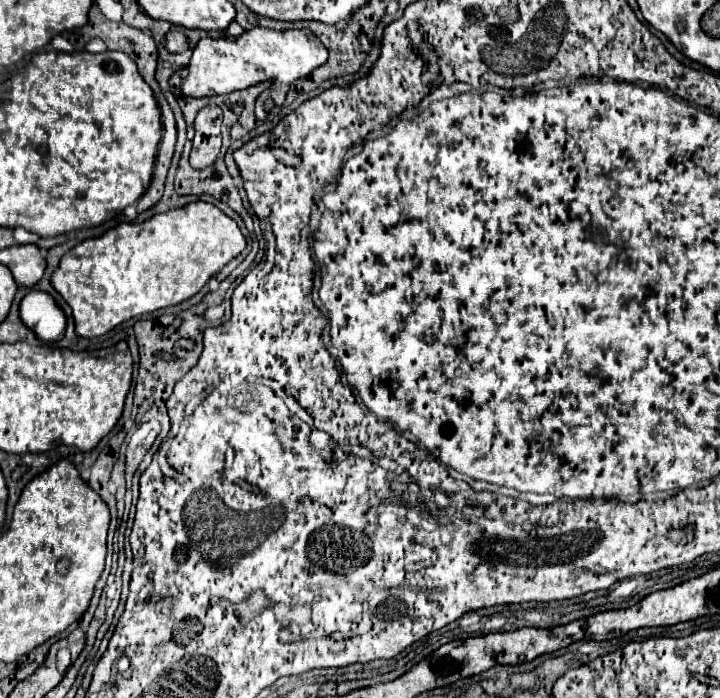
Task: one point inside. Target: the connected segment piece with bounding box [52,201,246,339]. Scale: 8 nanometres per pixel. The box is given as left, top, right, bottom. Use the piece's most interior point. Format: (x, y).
(132, 269)

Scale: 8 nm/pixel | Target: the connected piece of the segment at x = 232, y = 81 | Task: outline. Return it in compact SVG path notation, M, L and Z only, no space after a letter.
M254 27L244 31L238 39L210 39L204 37L194 47L188 63L188 75L182 77L180 91L188 97L210 97L240 91L262 81L272 81L278 87L288 87L292 81L310 75L316 67L326 63L328 51L310 29L272 31Z

